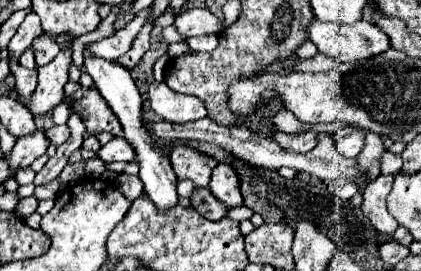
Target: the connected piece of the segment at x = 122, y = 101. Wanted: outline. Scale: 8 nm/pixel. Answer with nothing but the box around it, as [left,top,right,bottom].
[84,50,178,210]

